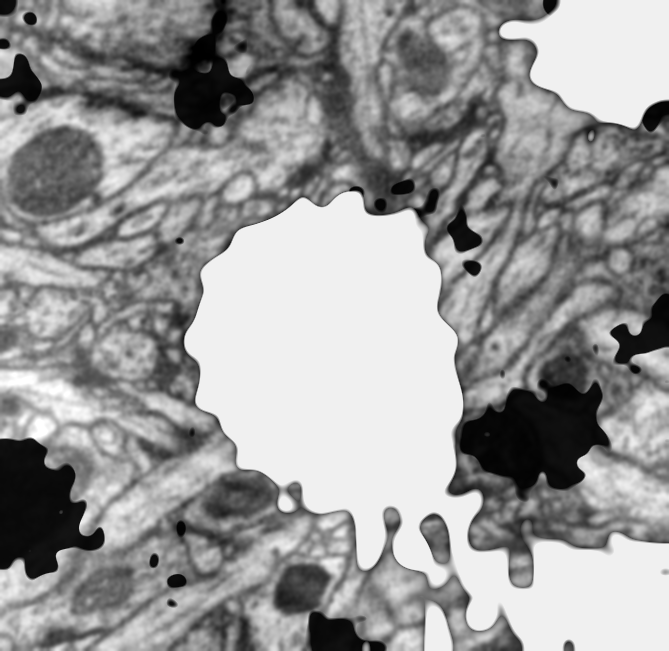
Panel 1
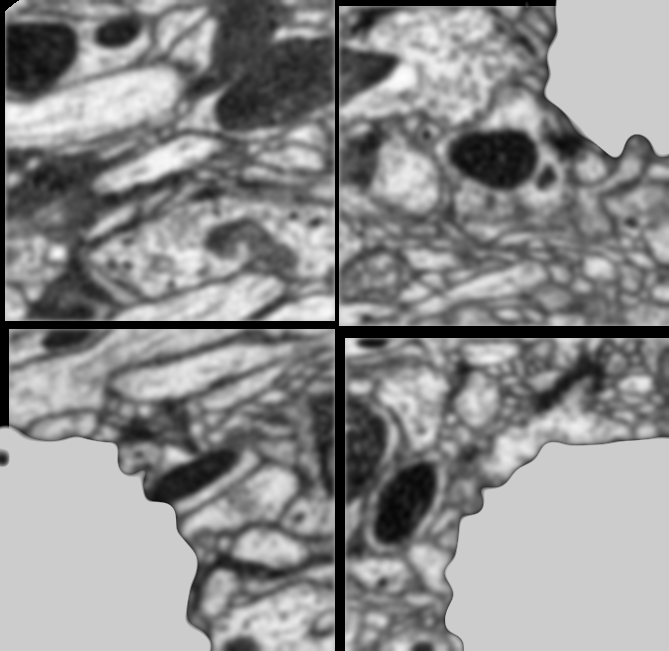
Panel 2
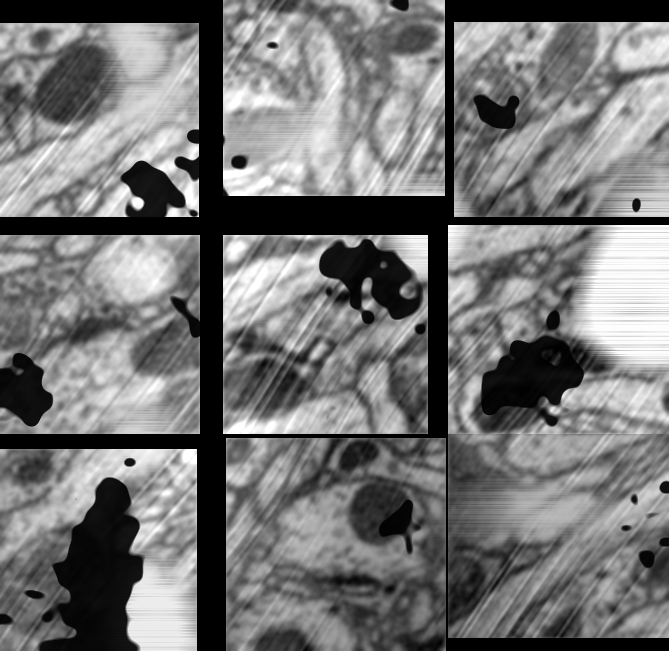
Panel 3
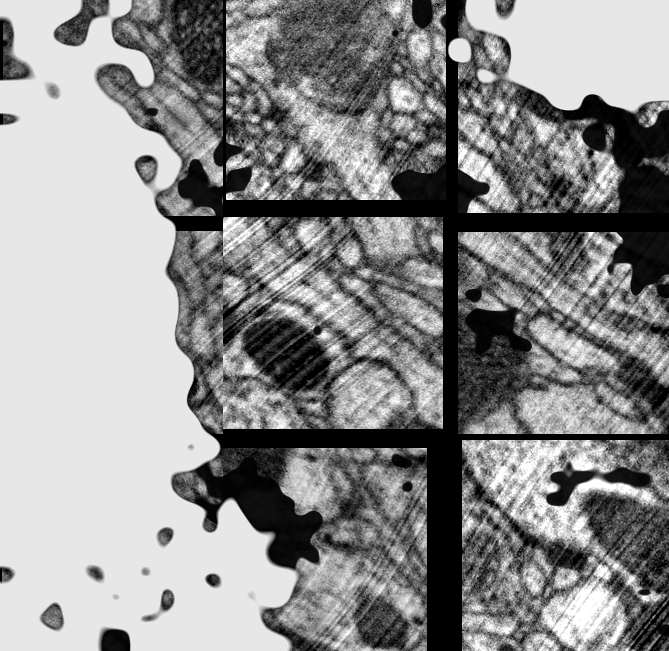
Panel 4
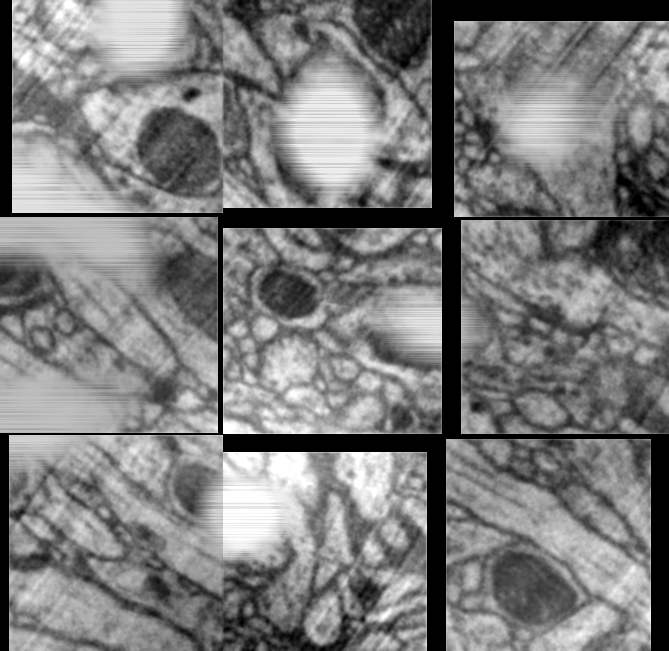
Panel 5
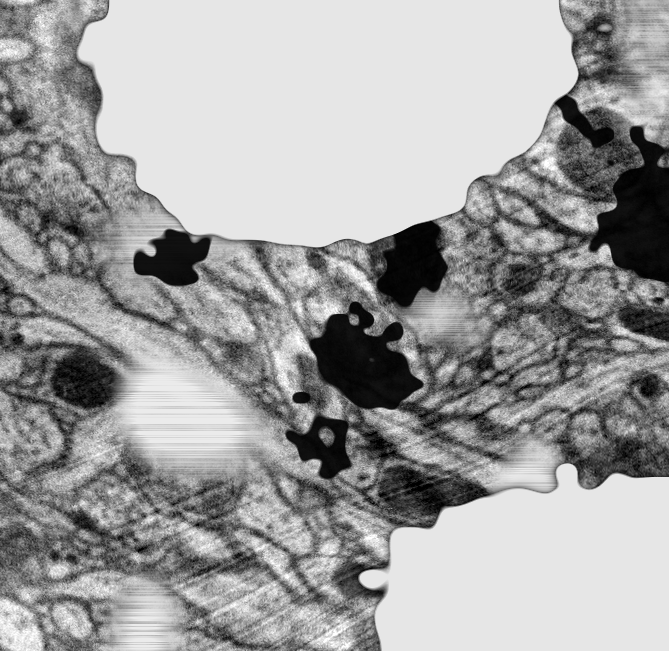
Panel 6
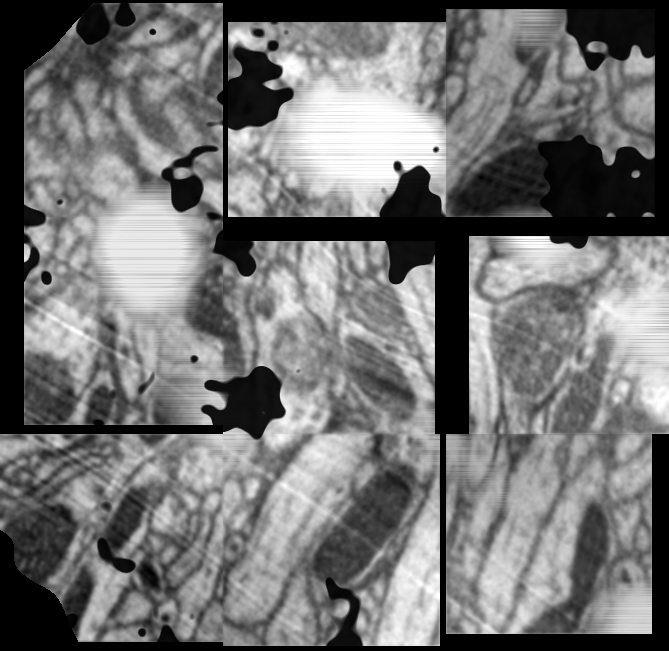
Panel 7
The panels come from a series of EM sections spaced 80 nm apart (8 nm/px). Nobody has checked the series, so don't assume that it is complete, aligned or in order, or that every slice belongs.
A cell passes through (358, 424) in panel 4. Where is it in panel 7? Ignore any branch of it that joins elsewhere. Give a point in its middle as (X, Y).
(572, 262)

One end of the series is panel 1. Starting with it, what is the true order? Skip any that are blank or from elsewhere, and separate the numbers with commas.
1, 6, 5, 7, 3, 4, 2

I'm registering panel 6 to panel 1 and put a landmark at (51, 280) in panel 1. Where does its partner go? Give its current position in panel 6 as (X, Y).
(597, 262)

